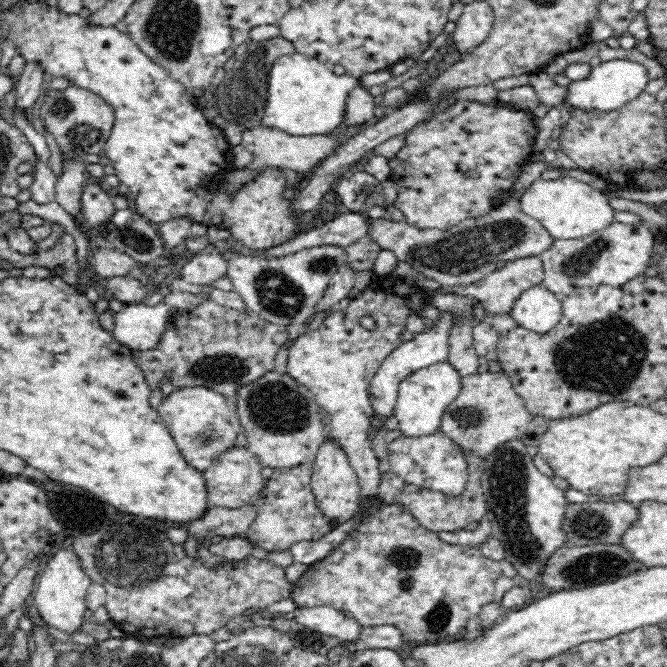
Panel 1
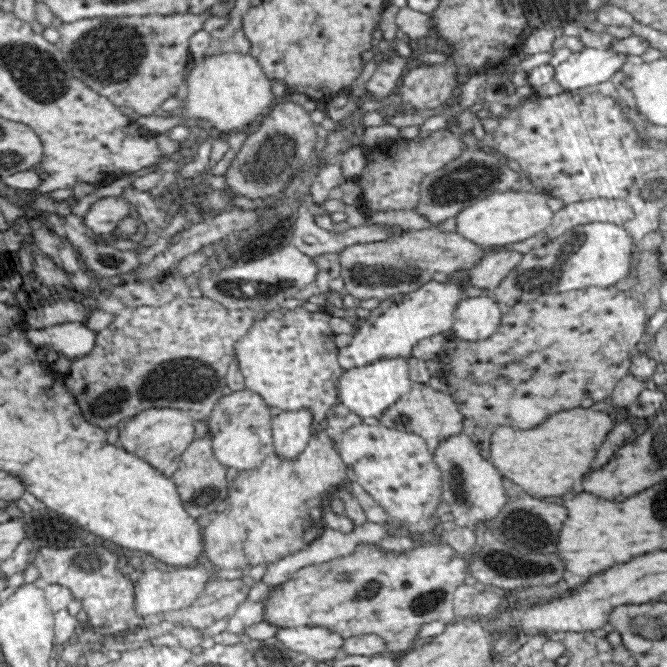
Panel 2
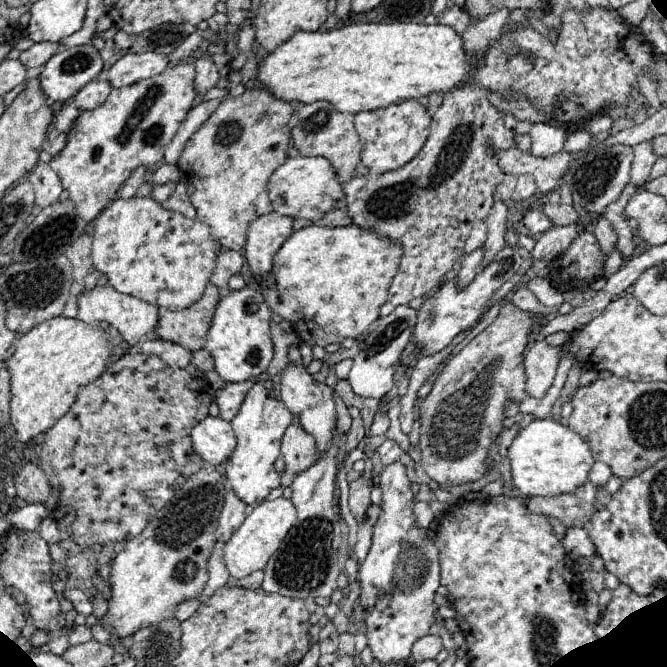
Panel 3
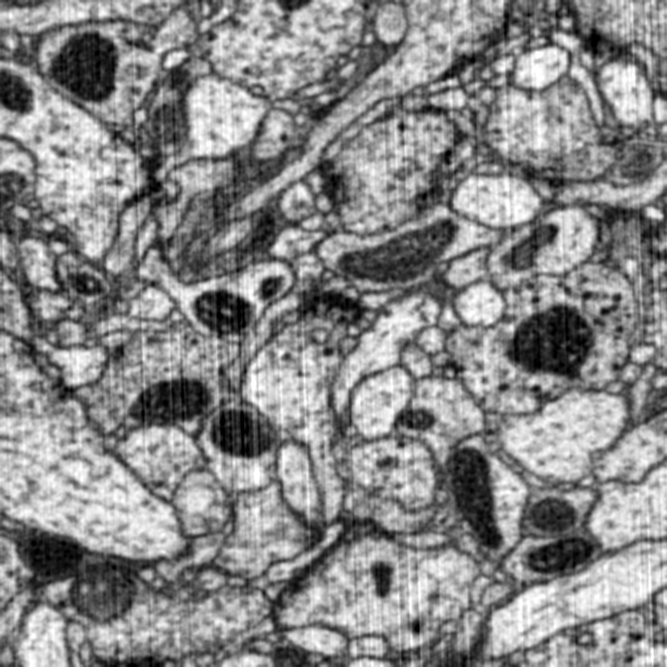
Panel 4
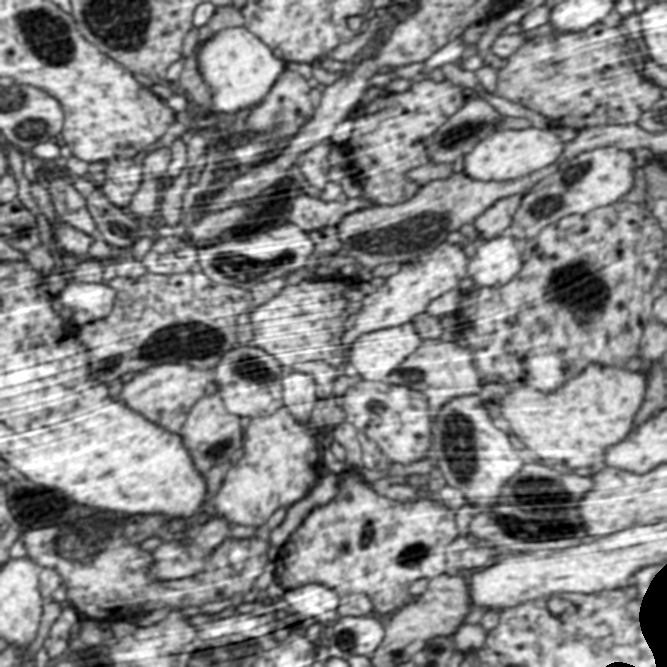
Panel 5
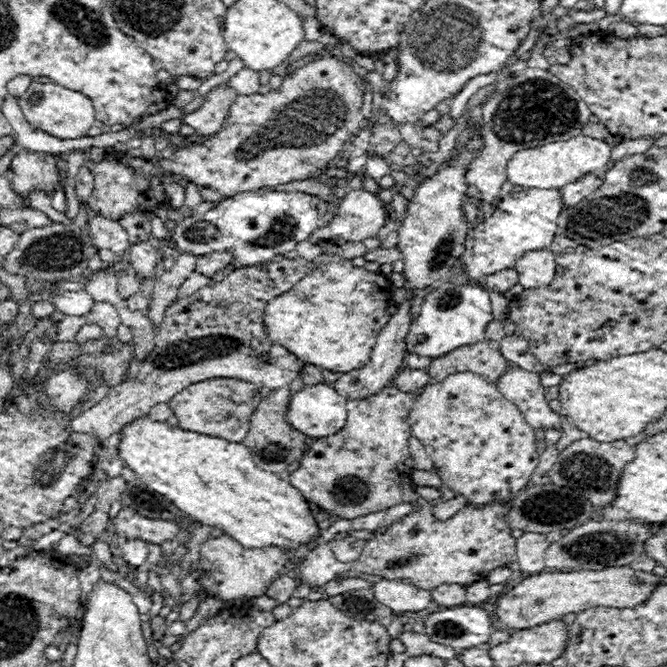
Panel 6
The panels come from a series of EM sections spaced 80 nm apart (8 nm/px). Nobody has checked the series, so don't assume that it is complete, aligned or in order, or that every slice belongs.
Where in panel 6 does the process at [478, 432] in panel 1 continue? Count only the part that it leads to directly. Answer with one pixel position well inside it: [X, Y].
[485, 359]

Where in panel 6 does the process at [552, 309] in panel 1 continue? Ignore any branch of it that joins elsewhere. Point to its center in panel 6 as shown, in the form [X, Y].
[536, 269]

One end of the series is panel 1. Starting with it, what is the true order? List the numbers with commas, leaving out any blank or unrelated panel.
1, 4, 5, 2, 3, 6

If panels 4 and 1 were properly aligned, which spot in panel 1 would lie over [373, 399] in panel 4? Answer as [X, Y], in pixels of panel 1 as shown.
[418, 390]

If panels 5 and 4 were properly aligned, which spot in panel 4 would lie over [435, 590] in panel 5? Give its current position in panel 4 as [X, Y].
[461, 630]

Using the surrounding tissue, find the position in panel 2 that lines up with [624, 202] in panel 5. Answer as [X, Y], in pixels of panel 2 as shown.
[609, 286]

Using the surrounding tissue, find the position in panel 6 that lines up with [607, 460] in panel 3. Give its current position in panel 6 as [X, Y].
[223, 5]

